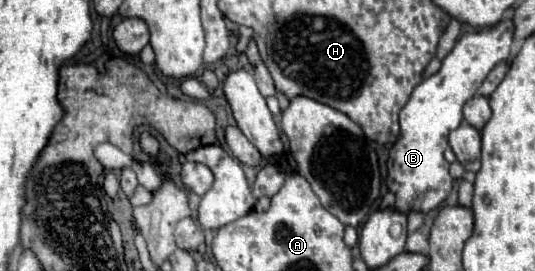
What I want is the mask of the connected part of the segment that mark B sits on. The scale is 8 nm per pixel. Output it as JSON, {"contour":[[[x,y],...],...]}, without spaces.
{"contour":[[[505,16],[497,26],[489,30],[463,34],[451,54],[443,60],[441,70],[433,76],[423,78],[421,84],[413,90],[409,102],[399,114],[401,138],[391,148],[387,160],[387,186],[397,196],[395,208],[399,212],[419,210],[421,214],[427,214],[429,210],[437,208],[451,192],[453,178],[449,176],[449,162],[443,158],[447,136],[461,124],[463,104],[475,96],[487,74],[499,62],[507,62],[511,58],[513,30],[515,26],[511,16]]]}

